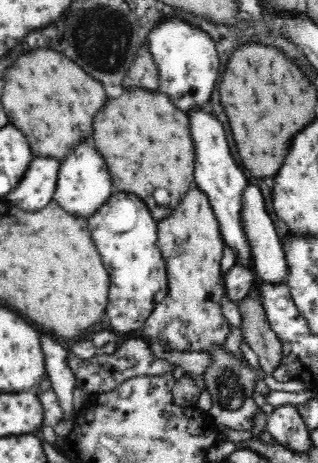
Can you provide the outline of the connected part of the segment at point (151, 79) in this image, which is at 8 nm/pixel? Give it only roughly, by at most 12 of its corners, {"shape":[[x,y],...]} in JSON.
{"shape":[[147,44],[124,79],[124,89],[159,91],[158,68]]}

